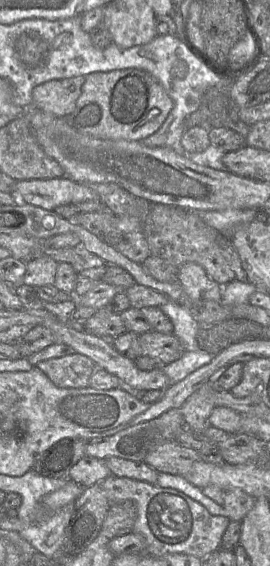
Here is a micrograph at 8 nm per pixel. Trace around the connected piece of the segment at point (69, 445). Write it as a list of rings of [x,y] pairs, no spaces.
[[[64,438],[34,456],[32,470],[50,479],[67,479],[69,470],[86,457],[86,440]]]

